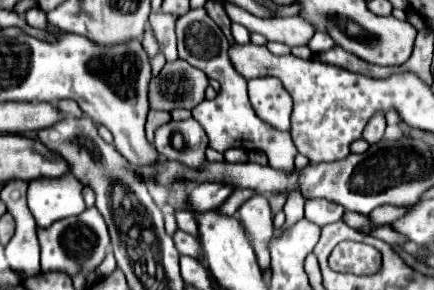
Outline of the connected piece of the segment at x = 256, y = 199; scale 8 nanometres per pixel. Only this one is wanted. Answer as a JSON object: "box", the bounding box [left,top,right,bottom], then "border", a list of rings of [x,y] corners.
{"box":[240,196,274,272],"border":[[[252,196],[250,200],[246,200],[240,210],[240,220],[244,224],[244,228],[248,230],[250,238],[252,238],[252,246],[258,258],[258,264],[264,272],[270,272],[270,256],[268,256],[268,240],[274,234],[274,226],[272,226],[272,210],[268,204],[266,196]]]}

